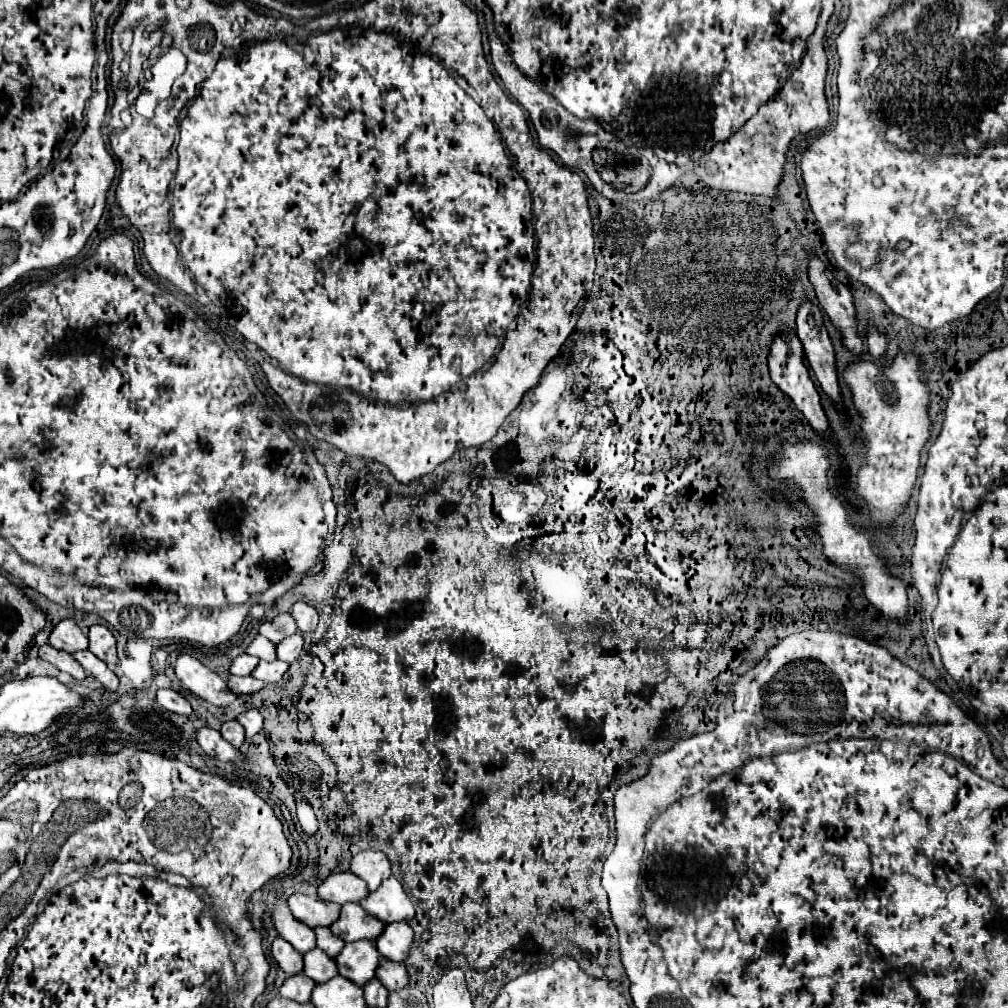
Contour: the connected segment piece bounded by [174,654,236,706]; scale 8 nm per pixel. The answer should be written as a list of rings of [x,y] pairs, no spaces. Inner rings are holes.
[[[190,654],[178,656],[174,664],[174,672],[192,694],[200,696],[208,704],[228,706],[236,700],[236,694],[228,690],[226,682],[216,672],[208,670],[202,662],[192,658]]]

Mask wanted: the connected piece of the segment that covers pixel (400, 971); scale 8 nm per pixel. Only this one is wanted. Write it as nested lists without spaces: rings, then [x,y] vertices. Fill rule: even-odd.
[[[386,958],[380,960],[380,966],[378,966],[378,970],[376,970],[376,978],[378,978],[390,992],[396,992],[396,990],[408,986],[408,982],[410,982],[408,972],[406,972],[406,966],[400,964],[400,962],[386,960]]]

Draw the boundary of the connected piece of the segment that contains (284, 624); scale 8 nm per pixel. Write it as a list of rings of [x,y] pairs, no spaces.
[[[282,612],[282,614],[278,614],[276,618],[284,618],[284,620],[282,620],[282,622],[274,622],[274,620],[264,622],[264,624],[260,626],[260,634],[278,644],[278,642],[284,640],[286,636],[294,634],[294,632],[298,630],[298,626],[296,626],[296,620],[292,618],[290,612]]]

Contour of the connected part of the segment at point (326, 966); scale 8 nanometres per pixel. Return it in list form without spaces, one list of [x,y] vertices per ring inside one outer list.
[[[314,948],[312,952],[304,954],[304,974],[310,976],[316,984],[324,984],[338,974],[336,962],[328,958],[320,948]]]

